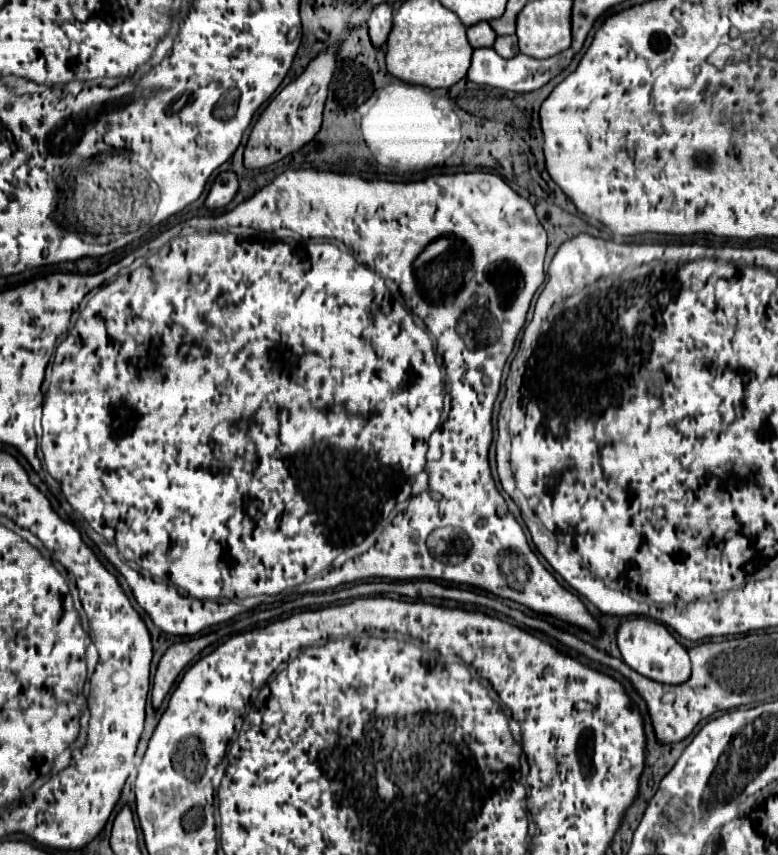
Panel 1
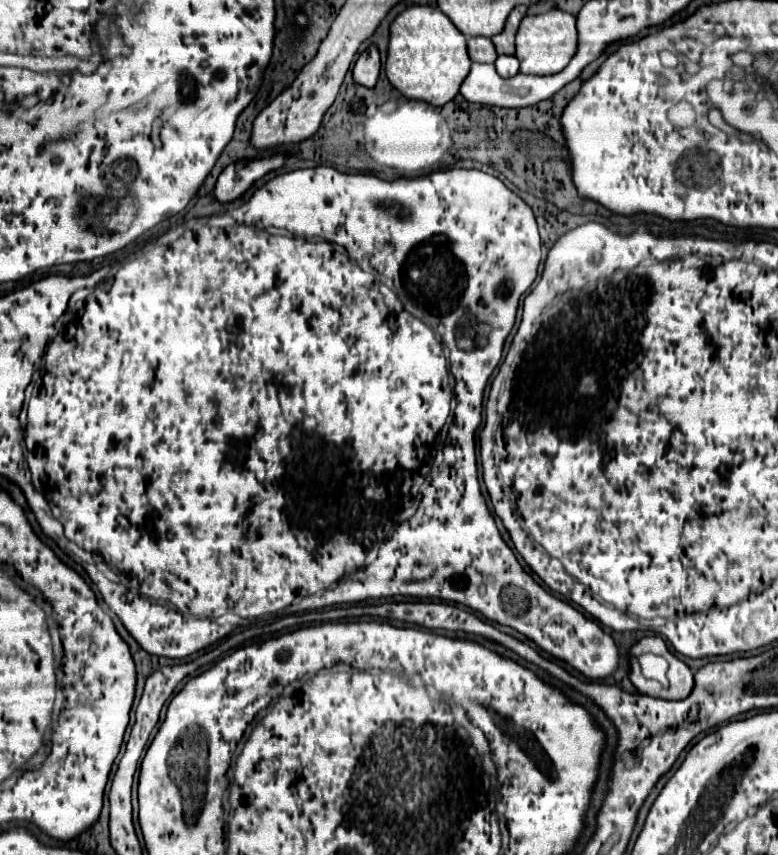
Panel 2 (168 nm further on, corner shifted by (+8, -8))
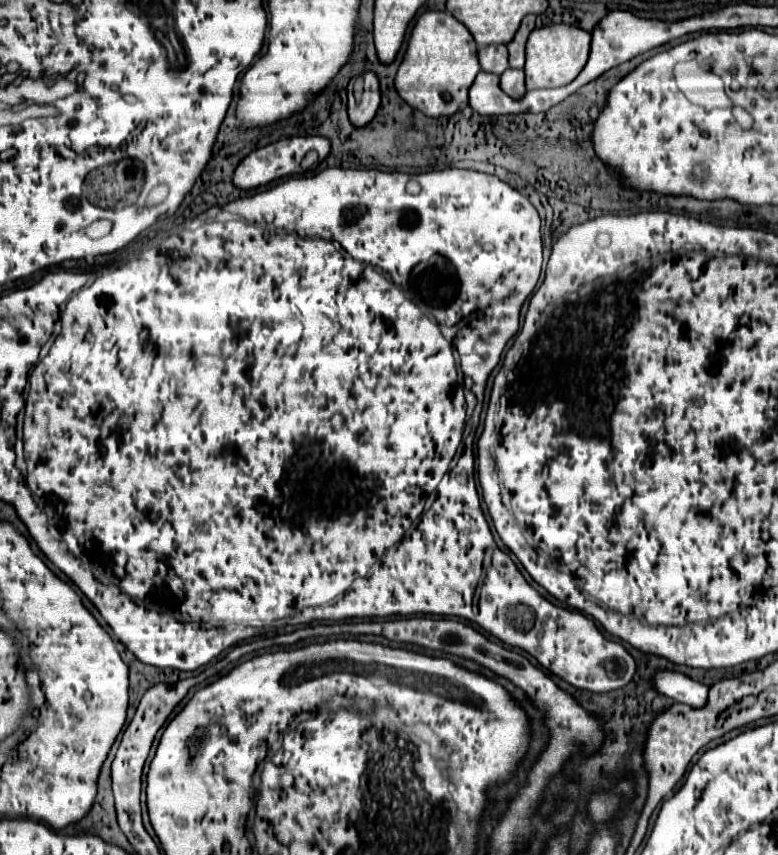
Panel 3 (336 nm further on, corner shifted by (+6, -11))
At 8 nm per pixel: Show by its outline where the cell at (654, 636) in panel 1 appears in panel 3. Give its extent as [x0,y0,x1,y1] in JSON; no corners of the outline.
[652,668,708,708]

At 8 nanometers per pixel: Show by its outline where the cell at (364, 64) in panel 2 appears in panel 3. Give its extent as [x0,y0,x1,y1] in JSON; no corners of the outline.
[348,72,380,126]

